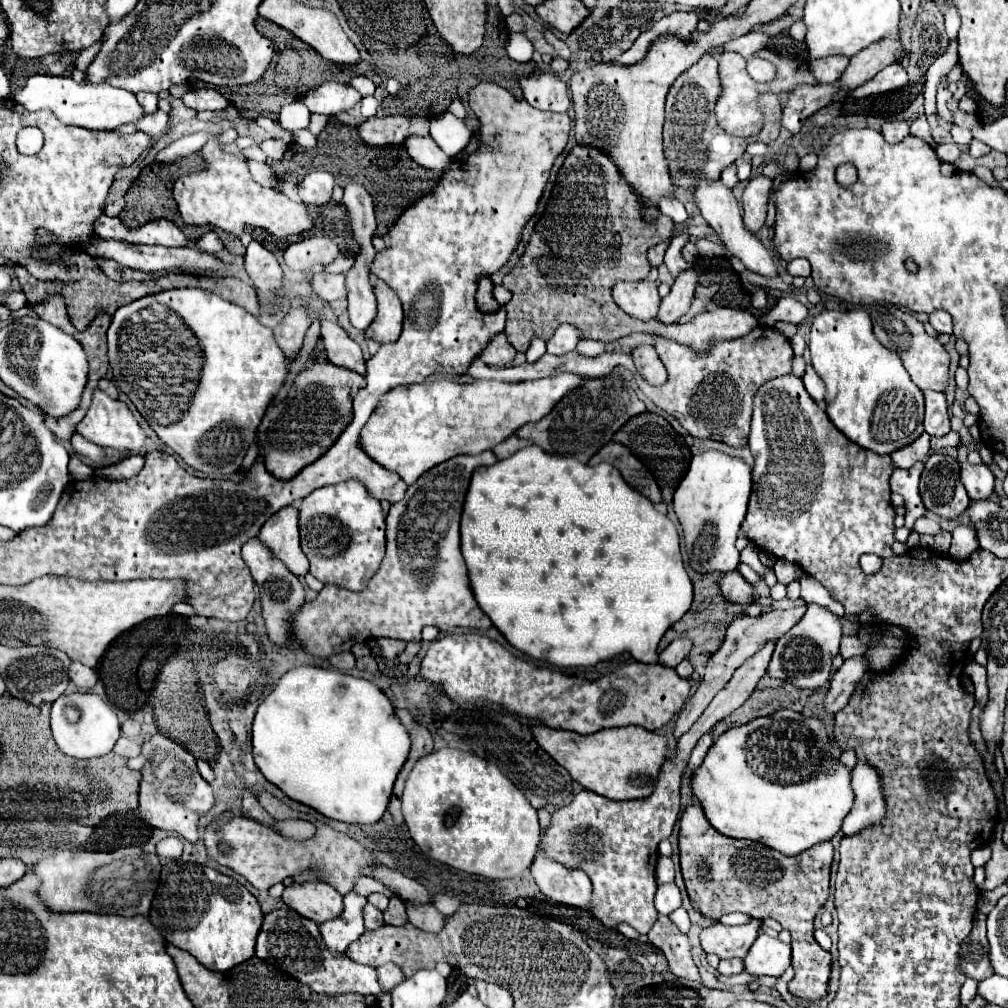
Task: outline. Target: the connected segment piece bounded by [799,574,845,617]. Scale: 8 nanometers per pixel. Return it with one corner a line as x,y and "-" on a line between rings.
803,574
800,578
801,593
800,596
807,604
818,604
828,608
837,616
844,617
845,609
843,605
830,597
829,592
814,577

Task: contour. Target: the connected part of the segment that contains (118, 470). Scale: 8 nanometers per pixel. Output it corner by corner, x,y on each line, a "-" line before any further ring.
132,454
118,464
112,464
112,466
106,466
104,470
98,470
98,474
104,478
112,478
112,480
124,480
124,478
136,476
142,470
142,466
144,466
144,456

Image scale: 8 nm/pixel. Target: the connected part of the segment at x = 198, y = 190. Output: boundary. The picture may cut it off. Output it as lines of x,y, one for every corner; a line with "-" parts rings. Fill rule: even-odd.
210,136
198,152
206,168
182,174
176,178
172,194
186,224
194,226
216,226
228,234
242,236
246,226
266,228
274,238
282,240
288,236
300,236
314,226
306,204
294,202
274,188
264,188
250,178
246,158
228,154
222,150
220,136

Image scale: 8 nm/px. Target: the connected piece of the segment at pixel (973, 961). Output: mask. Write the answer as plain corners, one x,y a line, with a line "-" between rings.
976,914
974,928
970,936
960,946
960,968
966,976
976,978
978,982
992,976
992,964
988,958
988,938
986,938
986,914

